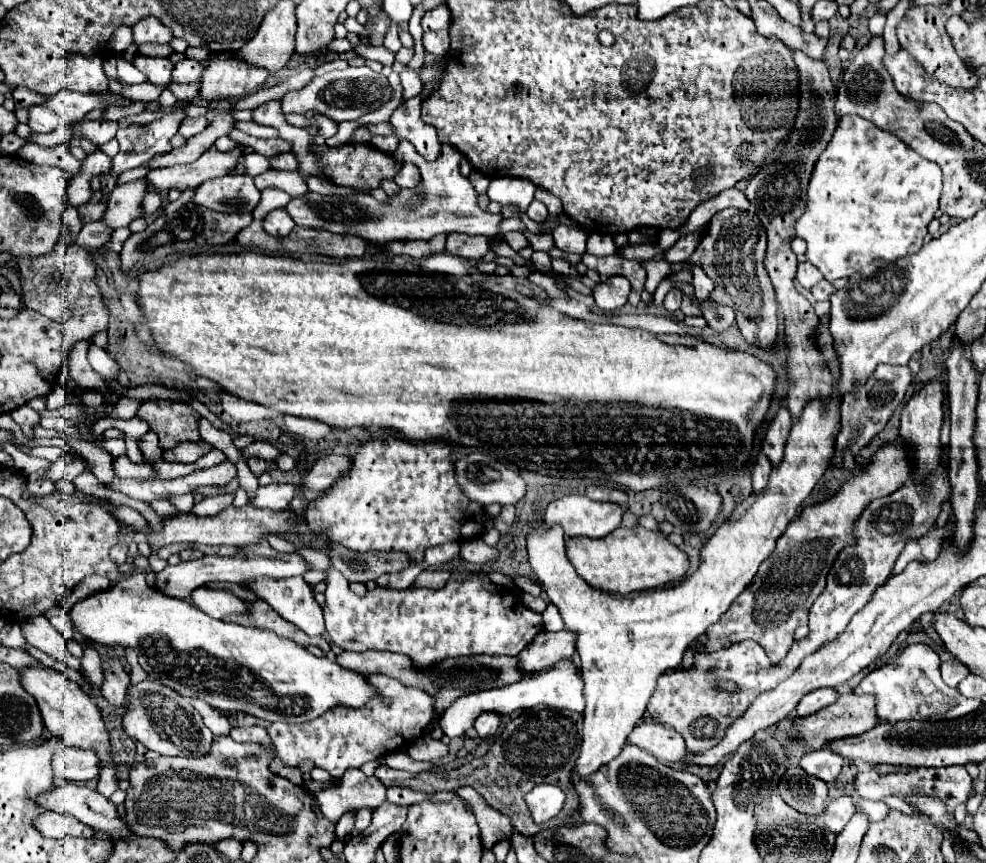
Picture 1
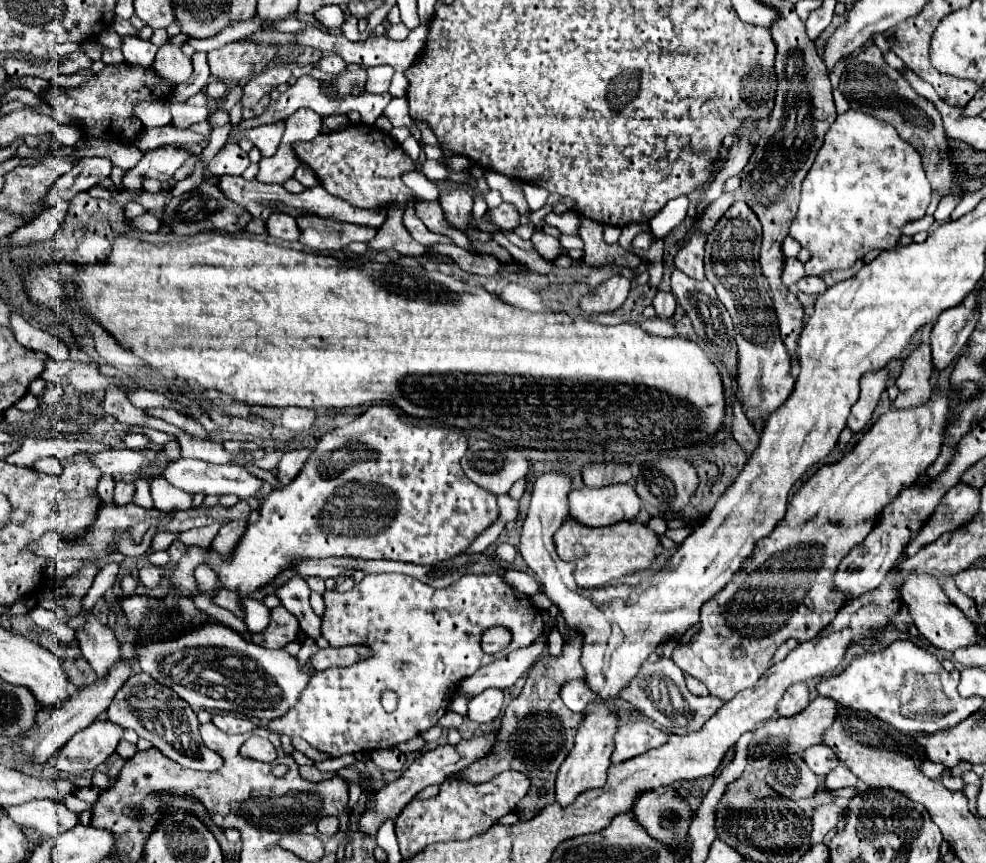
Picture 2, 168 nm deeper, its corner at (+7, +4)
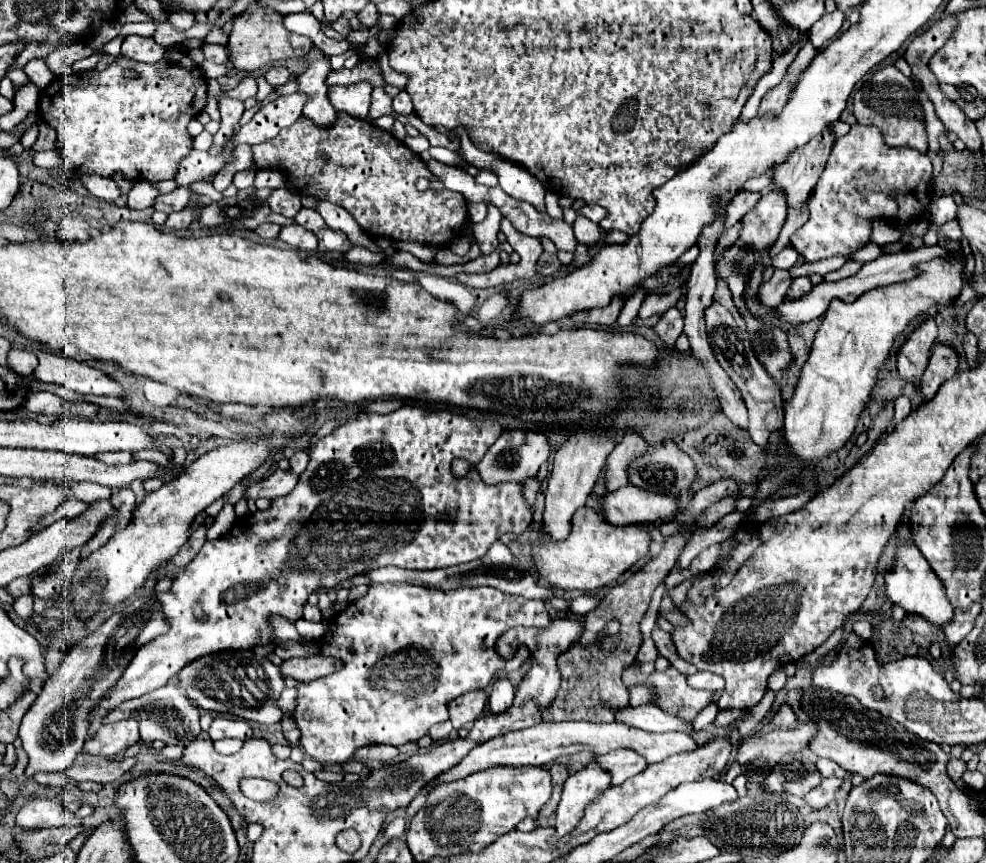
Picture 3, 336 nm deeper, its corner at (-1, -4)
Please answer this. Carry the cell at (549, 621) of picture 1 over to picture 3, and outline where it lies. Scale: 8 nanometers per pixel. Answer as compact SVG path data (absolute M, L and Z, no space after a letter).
M626 706L616 712L616 720L634 728L642 728L646 732L684 732L692 734L692 722L686 722L678 716L664 712L658 706Z

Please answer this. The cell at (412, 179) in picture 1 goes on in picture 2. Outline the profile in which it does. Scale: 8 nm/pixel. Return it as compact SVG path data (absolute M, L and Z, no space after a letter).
M418 168L408 170L406 174L402 174L404 184L416 194L416 200L438 200L438 188L432 180L428 180Z

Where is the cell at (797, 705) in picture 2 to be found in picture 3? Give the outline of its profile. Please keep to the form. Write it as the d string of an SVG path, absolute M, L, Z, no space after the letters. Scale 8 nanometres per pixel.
M780 706L780 710L772 716L772 724L774 726L780 726L780 728L788 728L788 726L792 726L796 722L796 716L794 716L794 712L790 710L790 706Z

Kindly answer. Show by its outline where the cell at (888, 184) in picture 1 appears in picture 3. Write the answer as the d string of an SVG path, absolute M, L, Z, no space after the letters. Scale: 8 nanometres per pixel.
M854 124L844 138L838 138L832 146L826 168L810 194L810 220L792 234L790 242L800 256L808 262L818 262L830 256L850 256L862 244L870 242L870 220L872 218L896 218L900 222L908 222L914 216L920 216L928 206L928 192L932 182L932 162L926 154L918 154L918 150L900 146L892 148L882 142L882 134L874 126Z

